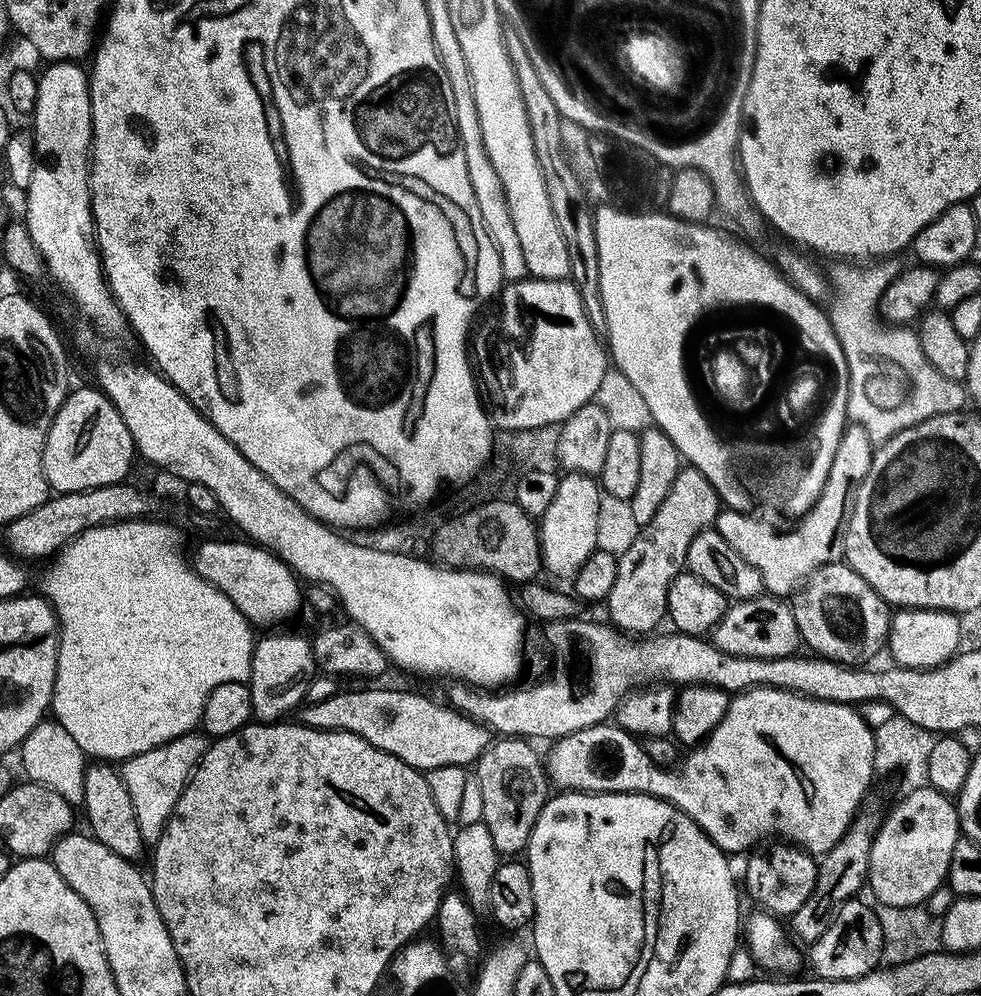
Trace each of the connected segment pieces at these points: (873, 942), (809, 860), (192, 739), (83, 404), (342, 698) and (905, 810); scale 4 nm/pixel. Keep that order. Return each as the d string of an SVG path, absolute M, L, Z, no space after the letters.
M860 898L847 900L840 905L834 922L830 922L830 930L822 934L807 949L806 960L812 963L813 977L821 980L853 980L875 972L881 967L883 954L882 926L876 917L876 909L870 903L863 904Z
M768 842L757 847L748 858L748 865L744 868L744 880L742 876L742 888L746 896L748 891L748 896L756 903L757 909L777 918L790 918L798 910L798 906L802 906L806 898L810 898L818 863L817 857L811 852L806 852L791 842Z
M193 730L162 746L154 746L154 750L146 750L123 761L120 777L124 780L126 790L130 790L130 802L134 802L134 814L138 818L145 845L155 845L156 839L162 834L164 823L170 818L182 790L188 784L188 777L208 749L209 737L199 736L198 733Z
M73 387L62 402L48 431L42 466L53 493L94 490L98 486L122 484L129 479L132 459L137 459L136 444L130 438L122 414L99 387Z
M356 688L353 692L338 690L330 698L305 703L299 709L298 720L307 728L358 734L358 738L366 738L366 742L421 770L475 765L490 743L489 729L447 703L435 704L428 696L395 692L392 688Z
M926 787L910 794L900 796L897 804L880 821L880 829L870 850L870 866L868 867L867 887L879 903L891 907L914 907L923 905L938 885L945 883L950 854L954 854L954 842L961 839L960 815L956 812L956 804L938 790Z

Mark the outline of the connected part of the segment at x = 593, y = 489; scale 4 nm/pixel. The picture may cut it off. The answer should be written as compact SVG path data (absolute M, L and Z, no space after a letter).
M569 472L560 476L558 494L554 494L554 502L550 502L550 510L539 517L540 558L545 573L552 576L575 576L577 570L596 551L597 521L599 500L602 489L593 477L583 476L577 472Z

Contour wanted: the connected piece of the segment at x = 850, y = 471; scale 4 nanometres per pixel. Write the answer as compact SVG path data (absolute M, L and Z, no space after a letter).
M849 423L844 429L825 488L807 513L799 517L789 528L775 528L758 514L739 510L722 510L716 515L714 525L718 534L762 574L764 592L788 598L803 584L804 579L824 564L837 563L844 555L844 529L850 511L850 498L855 497L860 483L870 470L874 445L862 426Z

